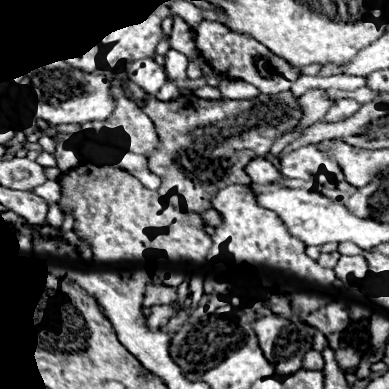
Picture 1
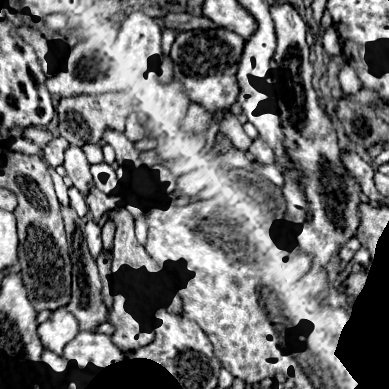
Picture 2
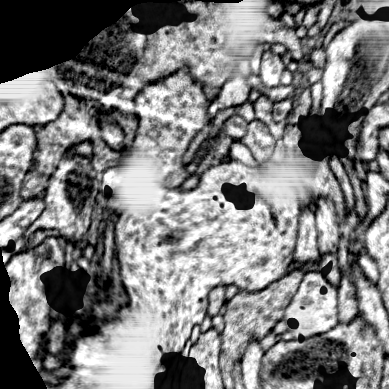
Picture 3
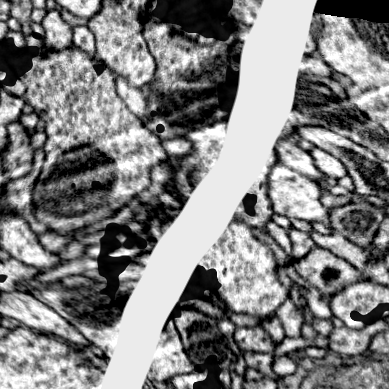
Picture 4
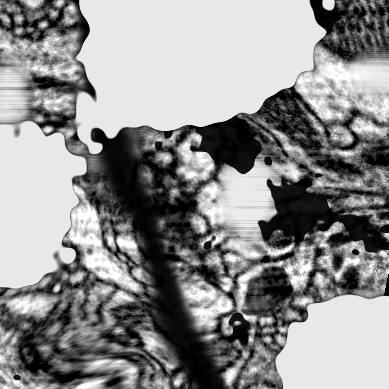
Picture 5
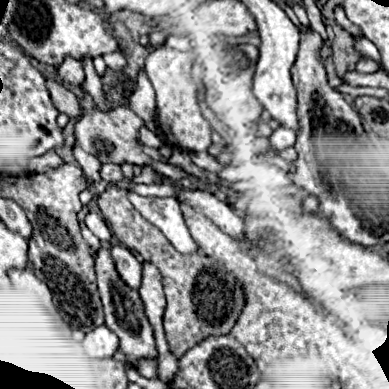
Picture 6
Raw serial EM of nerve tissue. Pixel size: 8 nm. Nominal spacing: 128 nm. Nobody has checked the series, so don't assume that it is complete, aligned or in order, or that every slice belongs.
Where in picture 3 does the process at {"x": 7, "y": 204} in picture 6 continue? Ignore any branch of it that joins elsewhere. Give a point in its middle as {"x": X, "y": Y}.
{"x": 345, "y": 291}

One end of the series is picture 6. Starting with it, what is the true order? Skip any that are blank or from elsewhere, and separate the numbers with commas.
6, 2, 5, 4, 1, 3

